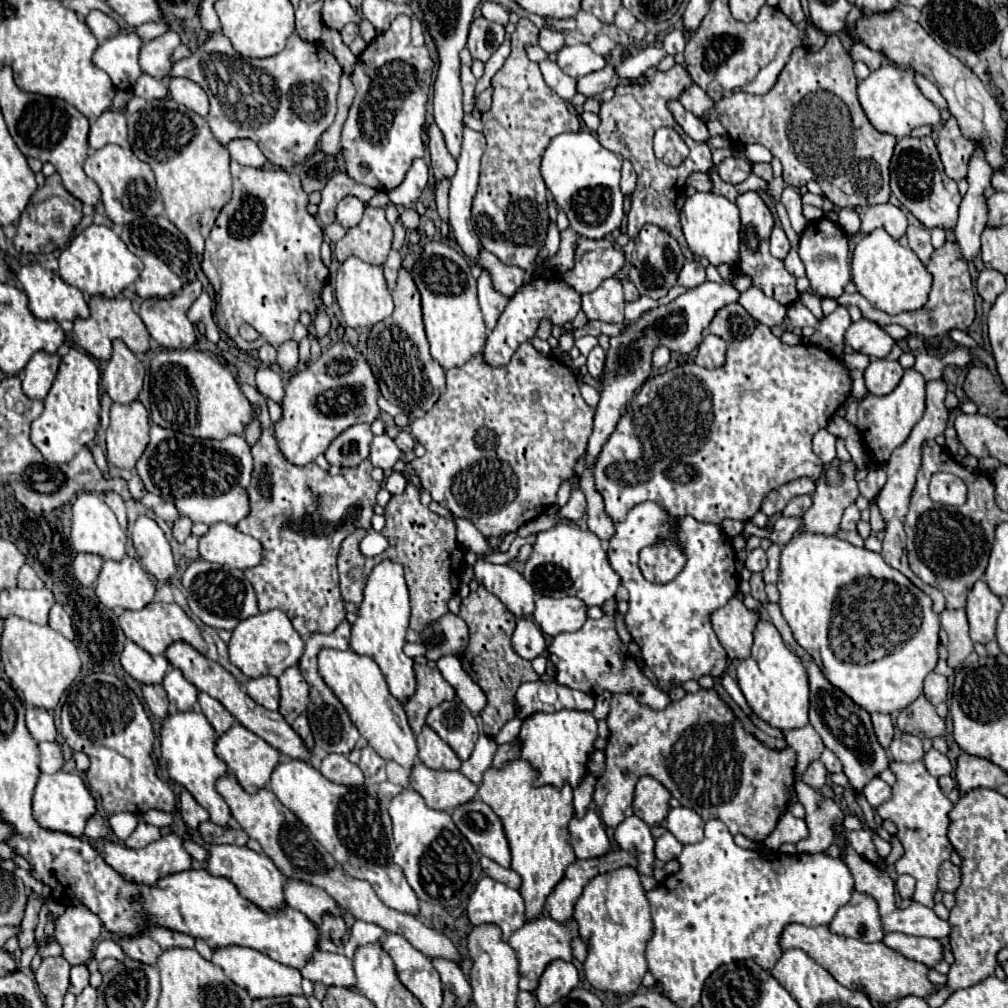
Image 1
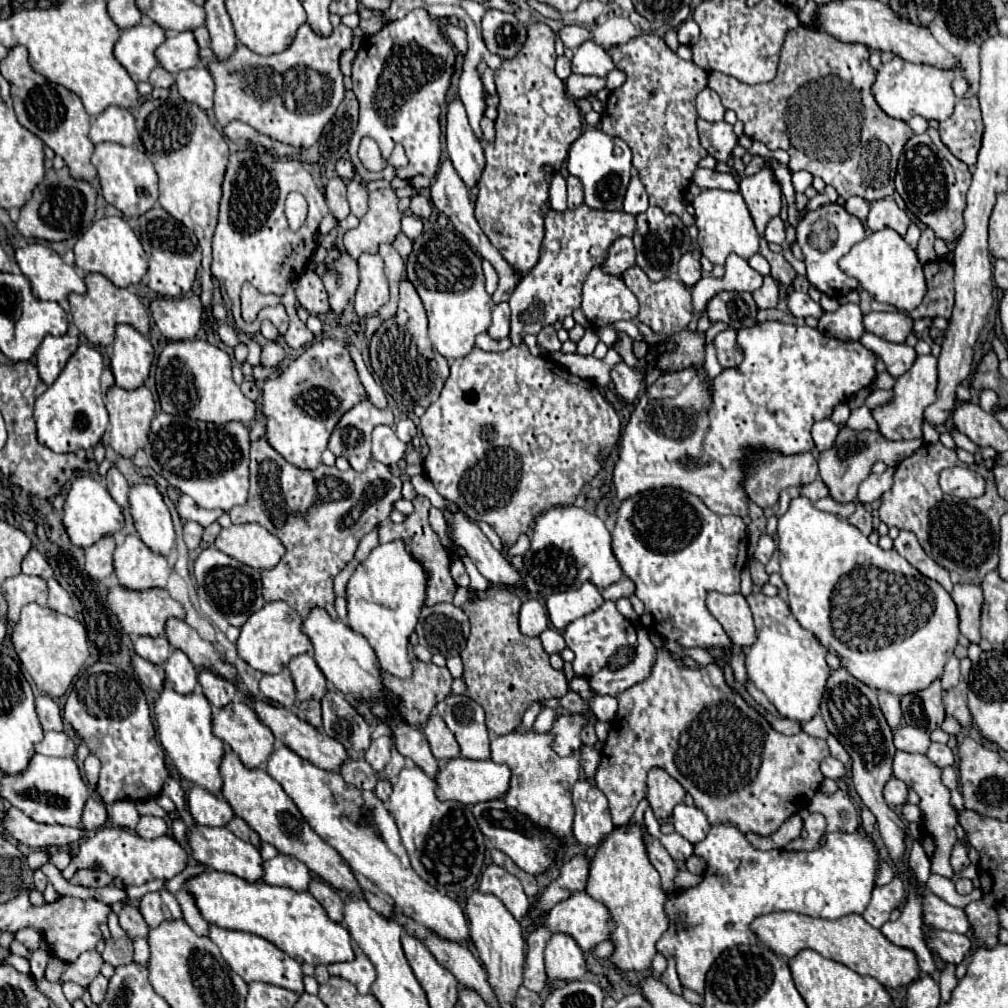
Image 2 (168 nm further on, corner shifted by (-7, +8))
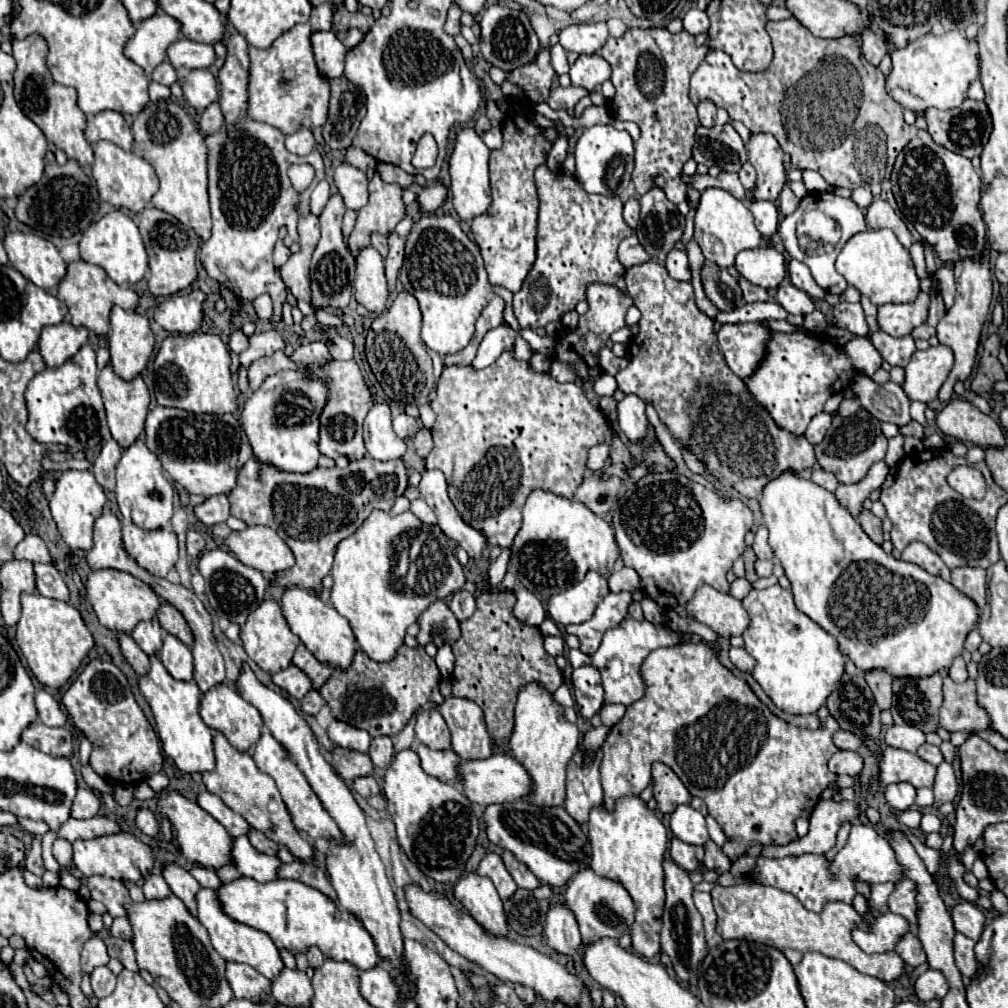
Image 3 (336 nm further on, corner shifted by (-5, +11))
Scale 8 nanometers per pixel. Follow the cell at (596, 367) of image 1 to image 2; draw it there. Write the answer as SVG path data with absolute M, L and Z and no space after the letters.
M618 362L612 370L610 370L616 394L624 400L624 402L634 402L640 388L642 388L642 378L644 374L640 370L634 370L630 366L626 366L626 362Z

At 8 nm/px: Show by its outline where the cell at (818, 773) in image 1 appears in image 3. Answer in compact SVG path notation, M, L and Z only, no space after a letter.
M838 749L832 759L828 761L828 767L832 773L836 775L858 775L864 767L864 761L862 757L856 753L856 751L844 751L844 749Z

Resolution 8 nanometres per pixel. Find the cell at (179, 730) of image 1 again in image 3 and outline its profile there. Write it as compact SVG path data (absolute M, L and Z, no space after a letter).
M150 655L150 671L138 679L138 687L154 713L162 749L168 757L174 759L176 767L184 773L212 771L214 769L212 731L206 727L206 723L198 713L200 697L202 697L198 685L194 681L178 681L170 677L162 661L156 655Z

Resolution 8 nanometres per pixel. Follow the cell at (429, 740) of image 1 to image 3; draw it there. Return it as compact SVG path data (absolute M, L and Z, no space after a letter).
M420 711L416 715L416 741L430 749L450 749L450 731L444 717L434 711Z

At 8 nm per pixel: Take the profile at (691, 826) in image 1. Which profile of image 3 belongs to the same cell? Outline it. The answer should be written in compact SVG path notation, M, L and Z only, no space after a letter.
M690 805L676 807L676 811L672 813L672 819L670 819L670 829L672 829L674 837L678 837L680 841L684 841L688 845L704 845L710 839L708 831L706 831L704 815L696 809L692 809Z

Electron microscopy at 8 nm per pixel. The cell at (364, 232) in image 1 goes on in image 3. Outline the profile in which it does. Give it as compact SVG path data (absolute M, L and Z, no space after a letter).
M376 171L370 179L370 199L358 211L358 221L348 239L348 247L352 253L370 245L370 233L376 231L380 235L388 235L394 231L400 219L404 219L404 203L402 203L402 187L398 183L382 181Z

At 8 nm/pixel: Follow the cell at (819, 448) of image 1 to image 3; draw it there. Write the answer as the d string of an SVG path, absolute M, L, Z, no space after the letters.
M818 413L818 415L810 421L804 437L806 437L812 445L818 445L818 443L824 439L824 435L826 435L826 431L828 431L828 427L830 427L830 421L832 421L832 415L828 415L828 413Z

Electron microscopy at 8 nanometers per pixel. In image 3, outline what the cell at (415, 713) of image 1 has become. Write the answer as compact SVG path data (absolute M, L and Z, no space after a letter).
M402 645L394 659L386 663L372 661L362 649L356 649L350 669L334 669L330 679L318 689L326 699L334 719L366 729L372 737L394 737L404 729L408 719L430 699L432 689L438 687L440 673L434 659L422 645L410 649Z

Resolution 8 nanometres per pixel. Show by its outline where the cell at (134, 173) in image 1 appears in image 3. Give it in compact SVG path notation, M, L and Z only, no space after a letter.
M98 141L92 145L92 149L96 159L92 165L92 177L98 185L100 201L110 203L118 209L130 209L134 213L142 211L150 203L152 195L158 191L158 177L154 167L146 159L134 155L132 151L124 151L110 141Z

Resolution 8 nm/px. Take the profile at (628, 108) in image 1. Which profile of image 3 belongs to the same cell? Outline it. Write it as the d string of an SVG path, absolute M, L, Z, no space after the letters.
M626 29L622 37L610 37L606 45L600 49L600 57L606 59L612 67L612 83L616 87L616 97L612 99L612 115L620 121L634 121L642 135L636 141L636 167L632 171L632 181L636 185L636 191L644 195L650 187L654 187L654 177L662 175L666 179L664 193L672 203L682 203L686 201L686 185L680 181L682 175L682 165L692 157L692 143L694 143L694 133L698 123L696 107L688 99L688 83L692 73L698 69L698 65L704 61L706 53L710 51L708 45L698 47L696 37L680 31L678 35L668 33L666 29Z

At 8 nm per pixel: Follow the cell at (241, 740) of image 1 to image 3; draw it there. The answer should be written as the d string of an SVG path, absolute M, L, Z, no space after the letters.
M218 683L214 689L202 693L200 699L200 717L204 719L204 723L210 729L216 729L220 733L226 735L226 739L230 741L232 747L236 747L238 751L248 751L260 737L260 729L262 729L262 717L258 713L258 709L244 701L238 691L234 687L230 687L228 683Z

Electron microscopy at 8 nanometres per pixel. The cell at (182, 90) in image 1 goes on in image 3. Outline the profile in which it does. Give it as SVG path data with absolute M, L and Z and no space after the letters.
M194 69L180 77L178 81L184 91L184 99L190 107L194 107L198 113L202 113L210 103L218 101L220 89L218 81L208 69Z

